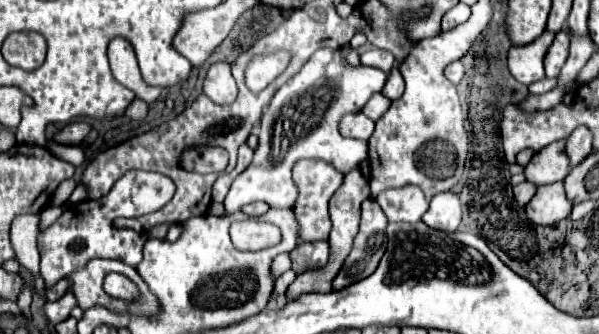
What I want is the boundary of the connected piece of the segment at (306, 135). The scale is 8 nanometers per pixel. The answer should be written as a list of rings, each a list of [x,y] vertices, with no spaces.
[[[320,48],[312,54],[312,58],[304,64],[304,68],[290,78],[270,100],[266,112],[262,114],[262,128],[260,128],[260,140],[258,140],[258,148],[254,150],[254,160],[252,164],[234,180],[224,206],[226,206],[226,214],[238,212],[244,204],[250,202],[266,202],[270,208],[292,208],[294,200],[296,200],[296,188],[292,182],[292,166],[296,164],[296,160],[300,158],[316,158],[316,160],[324,160],[328,164],[332,164],[336,170],[340,170],[342,174],[348,174],[350,170],[354,170],[356,166],[360,166],[366,160],[366,142],[362,140],[354,140],[354,138],[344,138],[338,130],[338,122],[342,116],[350,114],[350,112],[360,112],[364,108],[364,104],[368,102],[368,98],[374,92],[380,92],[384,82],[386,82],[386,74],[380,72],[378,68],[370,68],[370,66],[350,66],[340,50],[332,50],[332,48]]]

